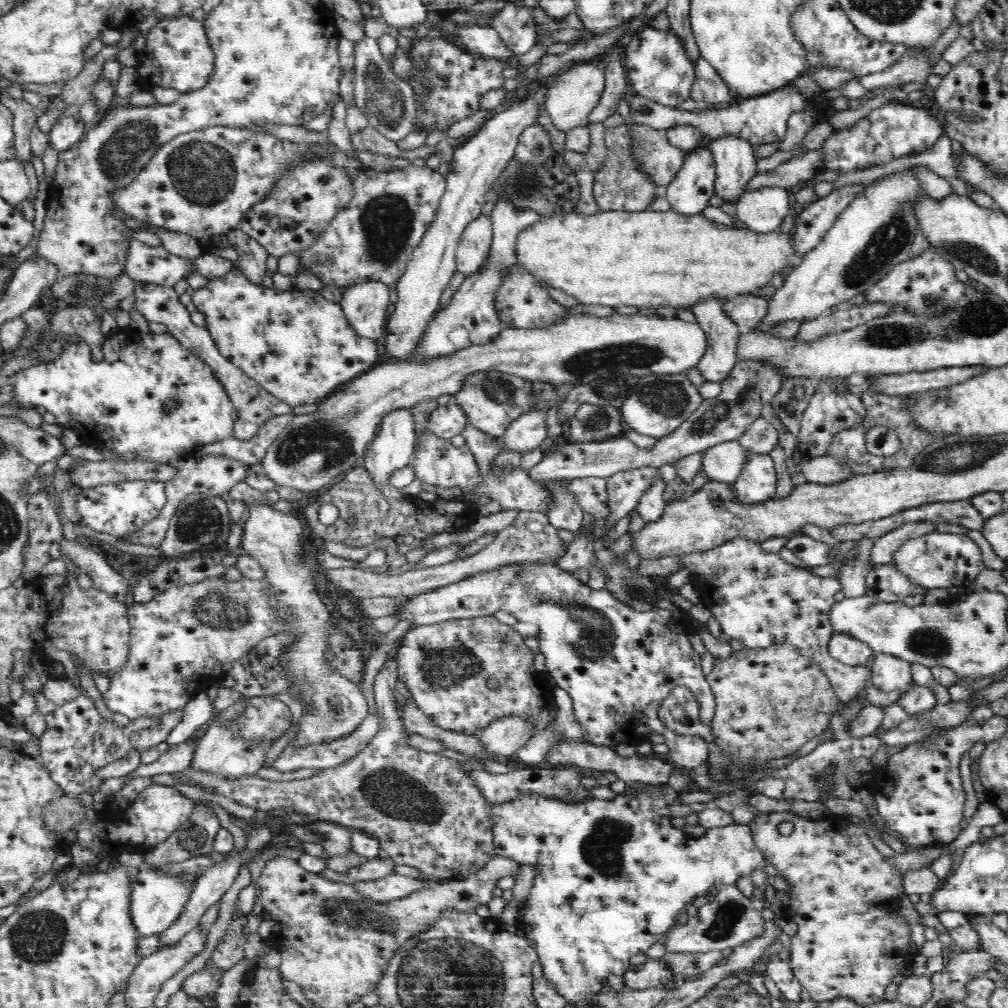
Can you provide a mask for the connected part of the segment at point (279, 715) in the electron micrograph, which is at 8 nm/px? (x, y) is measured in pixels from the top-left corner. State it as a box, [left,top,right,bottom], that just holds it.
[242,695,293,738]

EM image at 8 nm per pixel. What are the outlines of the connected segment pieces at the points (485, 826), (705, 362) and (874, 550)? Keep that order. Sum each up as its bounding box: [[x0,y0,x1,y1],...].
[[179,652,496,880],[691,296,742,383],[868,520,940,570]]

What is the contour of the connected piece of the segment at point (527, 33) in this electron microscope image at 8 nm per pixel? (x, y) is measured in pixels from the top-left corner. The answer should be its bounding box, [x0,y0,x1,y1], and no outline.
[492,3,539,56]

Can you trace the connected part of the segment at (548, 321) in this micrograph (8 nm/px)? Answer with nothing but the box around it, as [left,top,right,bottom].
[493,264,571,329]

